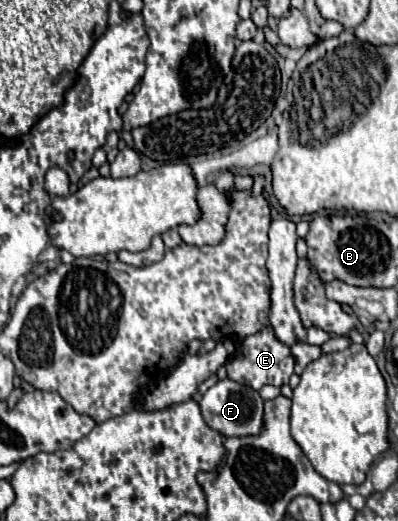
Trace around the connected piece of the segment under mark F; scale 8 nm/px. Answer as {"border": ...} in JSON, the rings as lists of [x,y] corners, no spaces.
{"border":[[[230,378],[218,380],[212,388],[208,388],[206,394],[198,400],[202,416],[206,424],[220,432],[222,436],[246,436],[246,434],[258,434],[262,430],[262,414],[264,414],[264,400],[260,394],[240,382],[234,382]]]}

